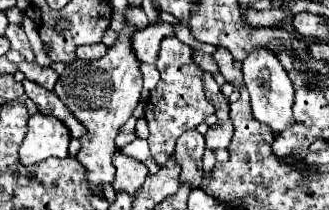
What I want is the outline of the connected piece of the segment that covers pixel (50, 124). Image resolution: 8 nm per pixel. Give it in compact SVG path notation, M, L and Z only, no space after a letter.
M35 113L27 123L27 137L19 147L19 159L23 165L35 165L49 157L67 157L69 141L69 129L57 117Z

